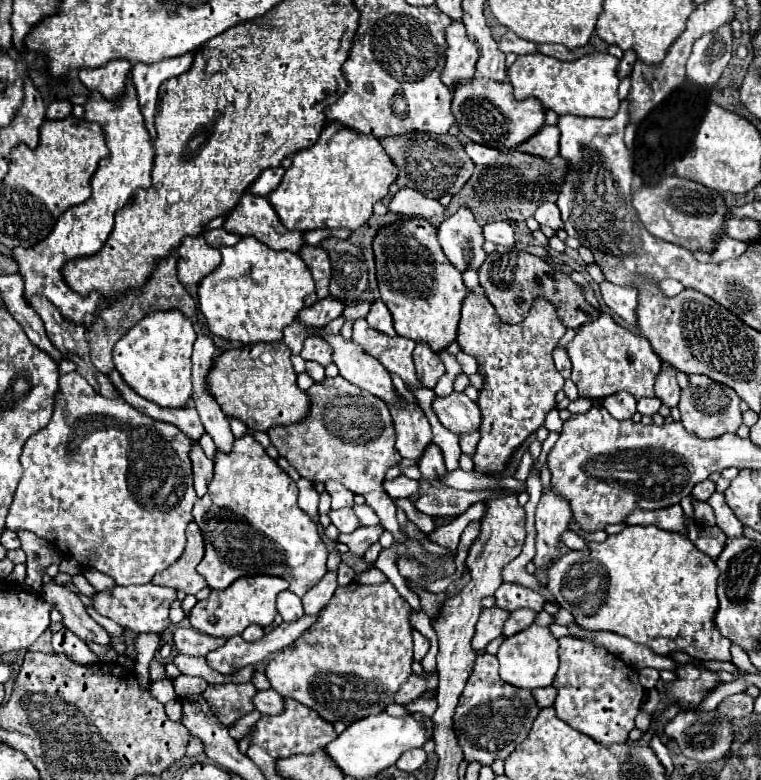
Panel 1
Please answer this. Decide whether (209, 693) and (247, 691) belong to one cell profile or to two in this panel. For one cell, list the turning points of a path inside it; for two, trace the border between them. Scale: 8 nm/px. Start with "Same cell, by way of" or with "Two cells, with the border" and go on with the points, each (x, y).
Same cell, by way of (237, 699)

